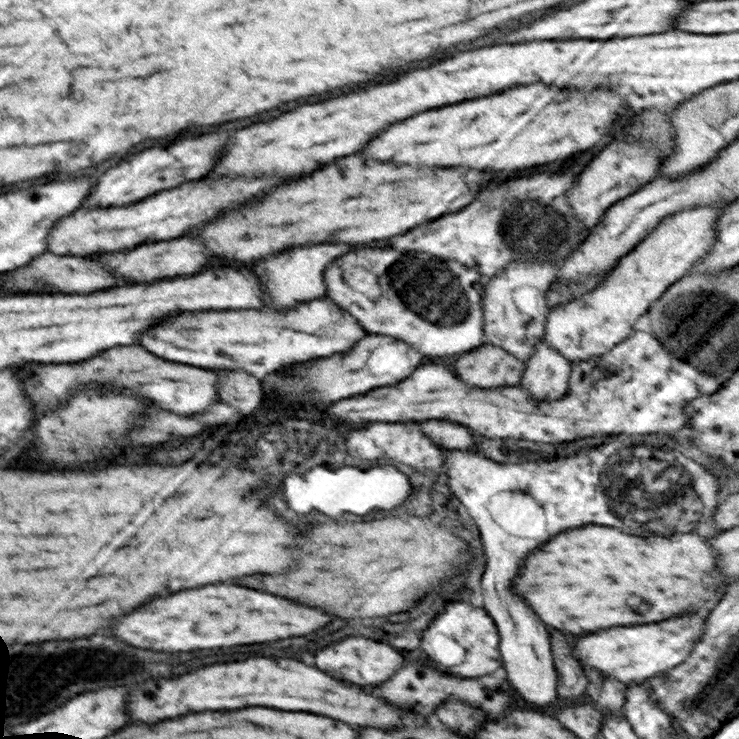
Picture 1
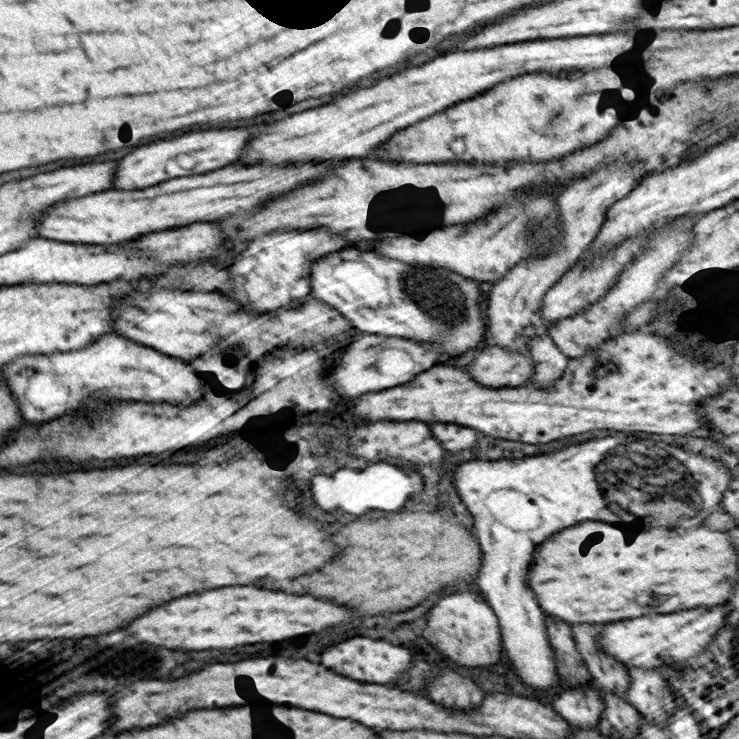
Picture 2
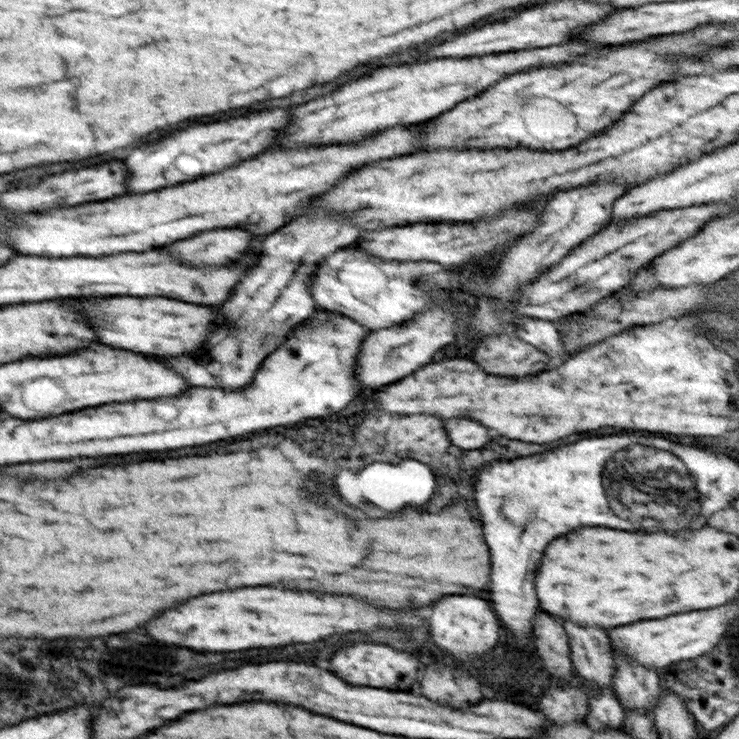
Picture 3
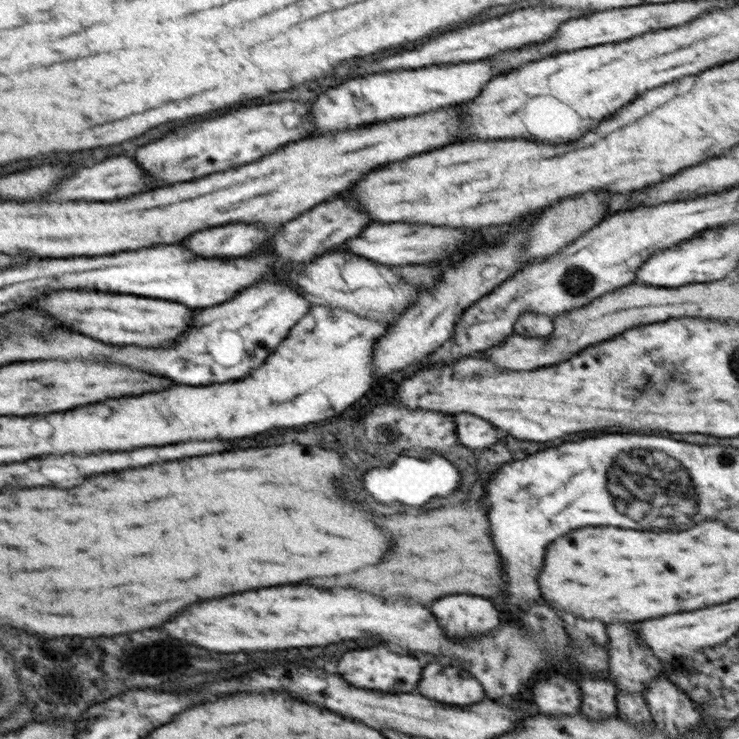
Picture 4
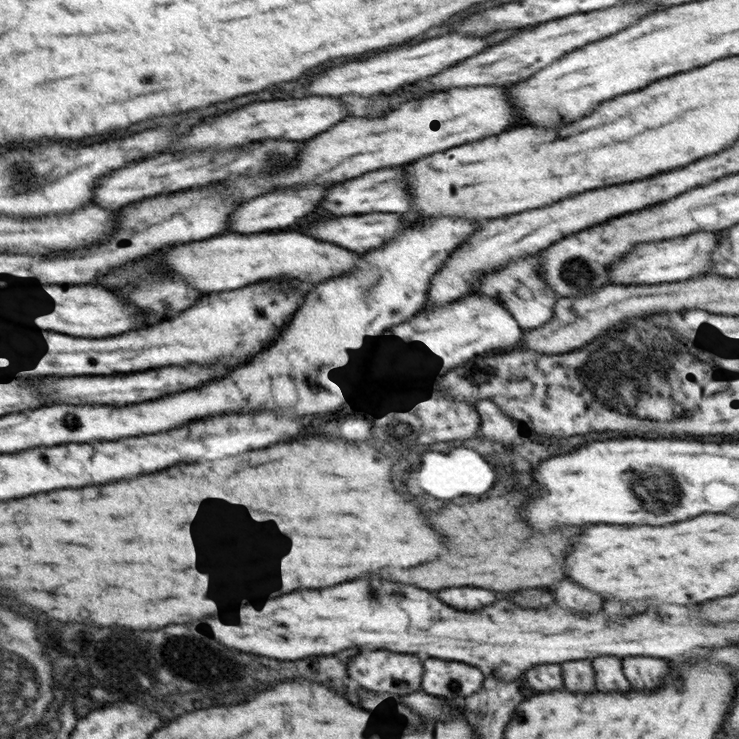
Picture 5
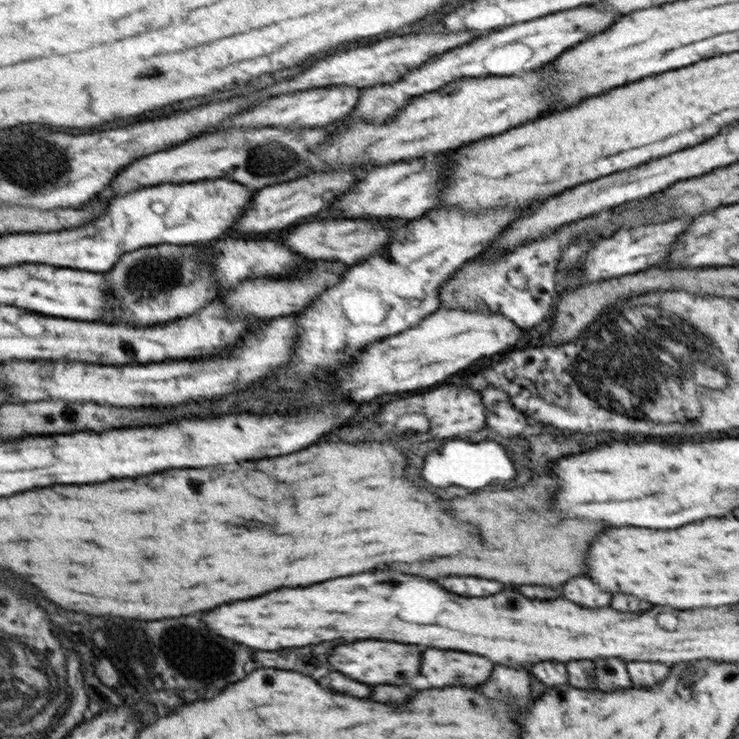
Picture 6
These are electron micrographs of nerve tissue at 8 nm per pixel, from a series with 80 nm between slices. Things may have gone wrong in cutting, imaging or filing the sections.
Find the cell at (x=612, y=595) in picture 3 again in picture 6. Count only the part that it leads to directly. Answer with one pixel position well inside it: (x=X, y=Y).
(x=717, y=563)

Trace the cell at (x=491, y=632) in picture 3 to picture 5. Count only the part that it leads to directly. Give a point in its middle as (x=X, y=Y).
(x=467, y=599)

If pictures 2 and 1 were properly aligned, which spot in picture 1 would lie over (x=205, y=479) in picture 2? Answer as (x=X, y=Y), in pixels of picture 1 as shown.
(x=200, y=475)

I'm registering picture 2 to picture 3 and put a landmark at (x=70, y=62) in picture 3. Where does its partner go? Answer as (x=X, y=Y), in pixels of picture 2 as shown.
(x=86, y=59)

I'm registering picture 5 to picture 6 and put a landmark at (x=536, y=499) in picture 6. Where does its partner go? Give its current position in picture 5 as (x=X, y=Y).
(x=535, y=504)

